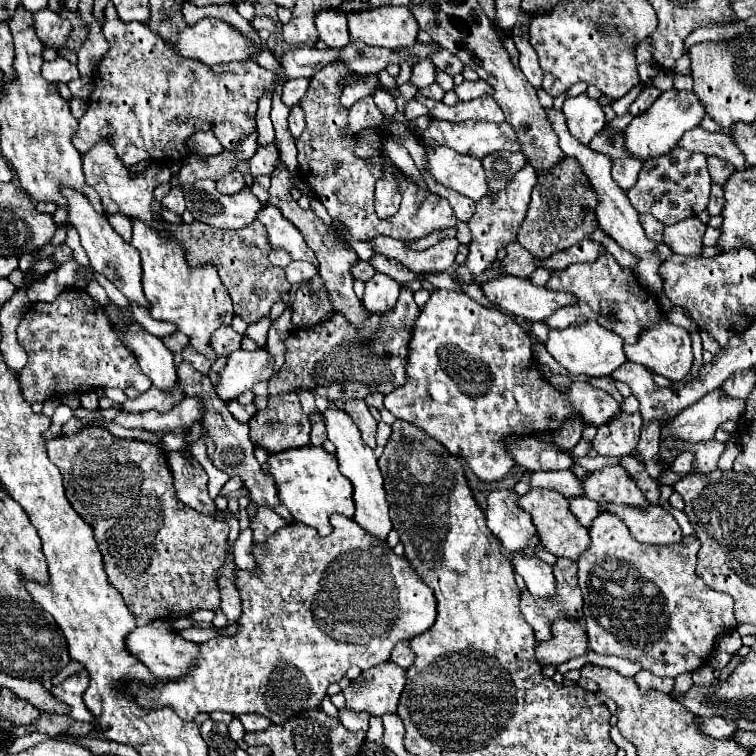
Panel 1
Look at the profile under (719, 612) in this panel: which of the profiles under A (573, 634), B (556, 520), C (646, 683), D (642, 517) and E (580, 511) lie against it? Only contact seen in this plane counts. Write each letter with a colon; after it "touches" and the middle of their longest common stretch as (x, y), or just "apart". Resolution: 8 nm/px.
A: touches (586, 634)
B: touches (588, 544)
C: touches (656, 674)
D: touches (631, 532)
E: touches (595, 518)

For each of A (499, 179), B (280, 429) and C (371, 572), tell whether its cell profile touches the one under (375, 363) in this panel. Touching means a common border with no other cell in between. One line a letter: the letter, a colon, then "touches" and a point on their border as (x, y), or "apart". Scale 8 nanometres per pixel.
A: apart
B: touches (281, 393)
C: apart

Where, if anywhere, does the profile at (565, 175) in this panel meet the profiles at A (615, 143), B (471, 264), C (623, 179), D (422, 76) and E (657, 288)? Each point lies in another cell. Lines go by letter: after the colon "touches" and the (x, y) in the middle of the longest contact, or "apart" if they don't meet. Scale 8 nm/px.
A: apart
B: touches (528, 207)
C: apart
D: apart
E: touches (589, 180)

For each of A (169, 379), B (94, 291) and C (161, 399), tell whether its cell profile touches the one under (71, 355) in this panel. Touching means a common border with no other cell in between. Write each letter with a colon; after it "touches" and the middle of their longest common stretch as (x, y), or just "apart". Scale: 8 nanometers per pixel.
A: touches (134, 353)
B: touches (93, 298)
C: touches (141, 393)

